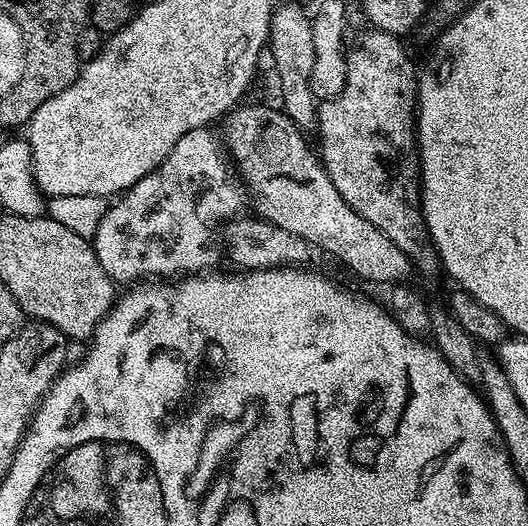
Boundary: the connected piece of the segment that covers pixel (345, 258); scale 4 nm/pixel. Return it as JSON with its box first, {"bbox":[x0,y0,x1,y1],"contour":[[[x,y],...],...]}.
{"bbox":[221,105,413,287],"contour":[[[247,105],[242,107],[236,107],[227,114],[225,120],[222,122],[223,133],[221,132],[221,140],[229,150],[230,160],[233,162],[234,168],[237,170],[238,176],[241,178],[242,184],[245,186],[246,192],[255,196],[255,209],[260,218],[264,221],[271,221],[277,227],[281,227],[285,231],[289,231],[294,237],[300,237],[305,239],[305,243],[315,246],[316,250],[320,254],[328,253],[331,257],[336,257],[345,268],[351,273],[356,273],[363,281],[372,281],[373,284],[383,284],[384,287],[390,287],[396,283],[403,283],[408,280],[407,276],[413,273],[413,266],[411,261],[405,255],[405,251],[401,251],[401,247],[397,247],[389,239],[385,239],[385,235],[381,235],[381,231],[377,231],[377,227],[373,227],[373,223],[369,223],[367,219],[361,219],[361,215],[357,215],[357,211],[353,211],[349,207],[349,203],[345,203],[345,199],[341,199],[341,191],[337,191],[337,187],[333,187],[333,183],[329,179],[326,169],[323,167],[323,163],[320,154],[306,141],[304,130],[299,129],[293,123],[293,119],[289,119],[287,114],[283,112],[282,108],[275,107],[270,109],[267,105]]]}

